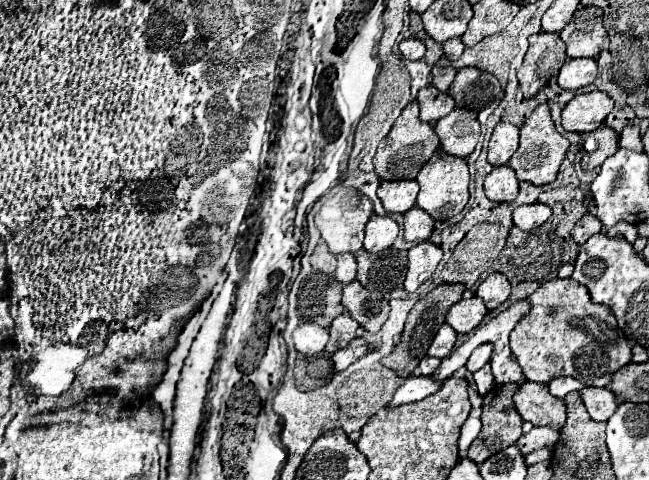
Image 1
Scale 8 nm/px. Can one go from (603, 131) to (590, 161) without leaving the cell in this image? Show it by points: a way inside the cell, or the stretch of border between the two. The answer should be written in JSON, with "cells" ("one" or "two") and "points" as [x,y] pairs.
{"cells":"one","points":[[599,154]]}

